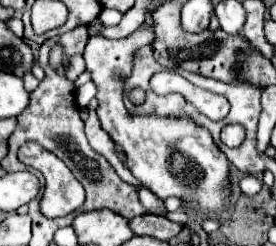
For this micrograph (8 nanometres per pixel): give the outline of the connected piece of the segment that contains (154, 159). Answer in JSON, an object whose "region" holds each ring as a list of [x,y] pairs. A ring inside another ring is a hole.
{"region":[[[142,24],[134,34],[122,40],[108,40],[102,36],[90,36],[84,60],[86,72],[90,72],[94,86],[98,88],[98,118],[108,136],[124,150],[128,170],[158,198],[176,196],[186,206],[198,208],[204,216],[220,214],[228,208],[228,160],[224,152],[214,144],[210,132],[196,126],[192,118],[162,118],[162,116],[134,116],[128,114],[122,102],[122,78],[132,68],[132,52],[154,42],[154,26]]]}

